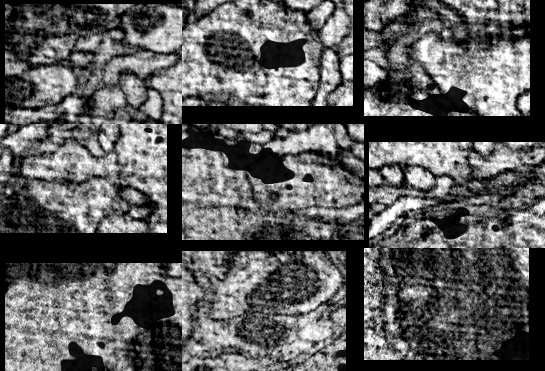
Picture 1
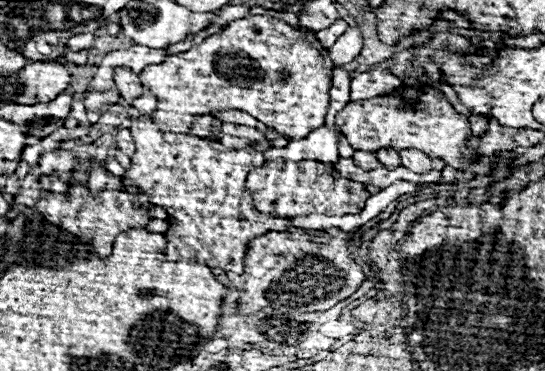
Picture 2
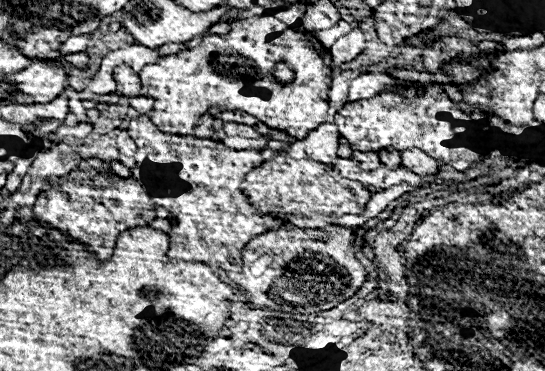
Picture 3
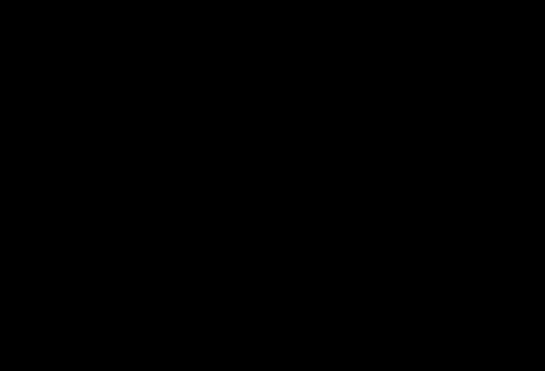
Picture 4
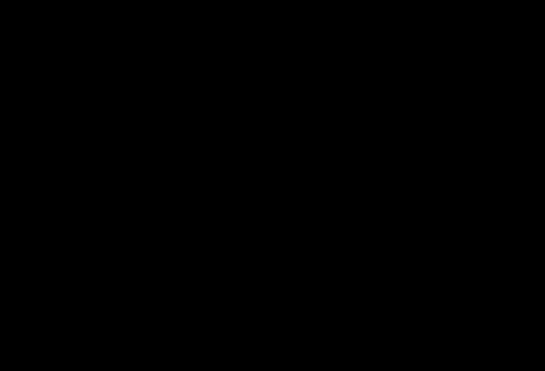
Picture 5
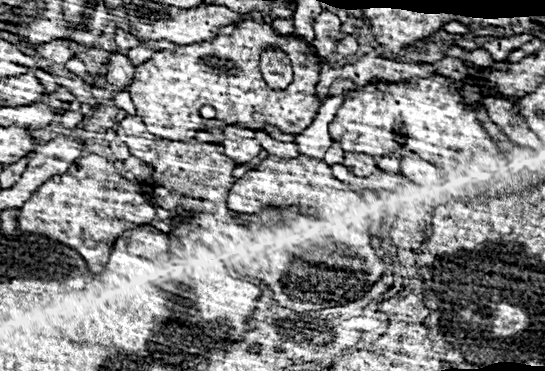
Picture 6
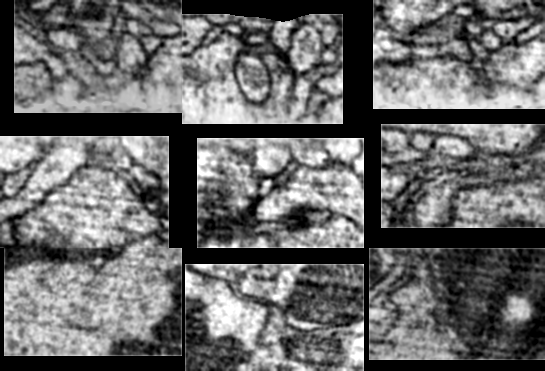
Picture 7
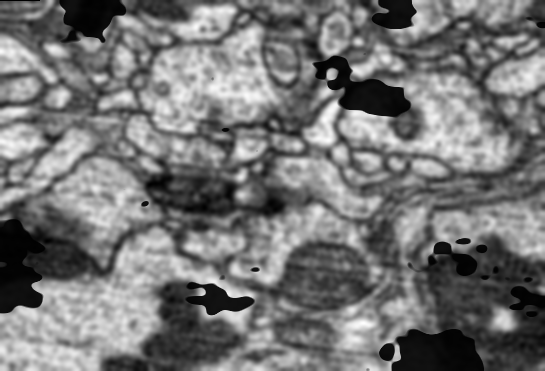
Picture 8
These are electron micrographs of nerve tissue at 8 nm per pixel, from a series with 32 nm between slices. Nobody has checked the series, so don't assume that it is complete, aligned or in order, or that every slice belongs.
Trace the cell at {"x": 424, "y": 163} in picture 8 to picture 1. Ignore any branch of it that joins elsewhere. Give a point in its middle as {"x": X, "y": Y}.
{"x": 417, "y": 177}

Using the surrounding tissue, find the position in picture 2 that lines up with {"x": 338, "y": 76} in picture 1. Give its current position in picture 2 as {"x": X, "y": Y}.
{"x": 348, "y": 94}

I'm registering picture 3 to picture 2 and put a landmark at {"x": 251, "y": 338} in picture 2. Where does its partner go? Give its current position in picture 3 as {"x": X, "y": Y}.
{"x": 251, "y": 338}

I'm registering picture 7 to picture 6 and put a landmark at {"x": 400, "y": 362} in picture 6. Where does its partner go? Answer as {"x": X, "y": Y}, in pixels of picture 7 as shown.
{"x": 407, "y": 352}

